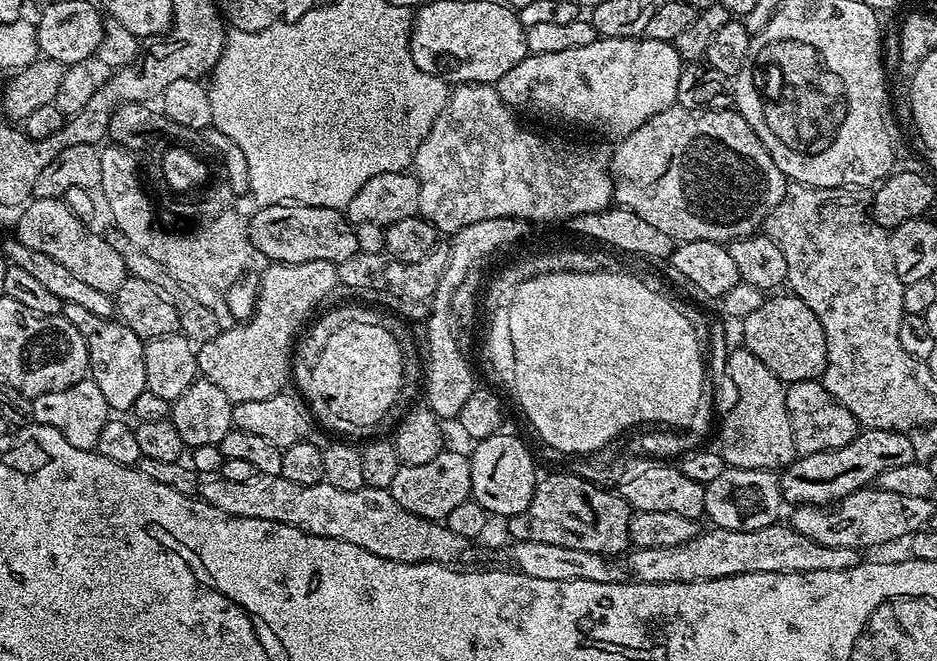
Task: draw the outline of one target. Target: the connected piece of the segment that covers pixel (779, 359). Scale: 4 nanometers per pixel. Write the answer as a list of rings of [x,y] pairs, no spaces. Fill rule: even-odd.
[[[772,294],[764,299],[762,306],[754,310],[742,321],[744,328],[743,347],[766,362],[770,370],[779,380],[788,384],[797,384],[803,380],[820,380],[828,365],[828,351],[826,350],[826,334],[822,330],[822,322],[797,296]]]

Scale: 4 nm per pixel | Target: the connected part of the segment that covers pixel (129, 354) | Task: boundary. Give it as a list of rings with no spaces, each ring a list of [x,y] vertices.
[[[64,304],[62,315],[74,326],[78,326],[78,334],[82,334],[86,342],[90,378],[96,383],[98,390],[102,390],[109,409],[116,414],[131,413],[138,394],[146,389],[145,341],[134,334],[134,330],[121,324],[119,319],[99,316],[83,306]]]

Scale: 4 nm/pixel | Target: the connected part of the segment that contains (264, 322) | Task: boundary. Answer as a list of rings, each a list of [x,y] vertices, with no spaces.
[[[272,262],[267,267],[268,269],[264,268],[260,273],[260,292],[257,294],[256,308],[252,316],[246,321],[233,323],[233,328],[225,327],[214,338],[210,338],[210,342],[196,348],[196,367],[199,375],[203,379],[214,382],[214,386],[220,387],[226,393],[226,398],[230,398],[233,404],[254,402],[257,398],[270,398],[289,387],[294,341],[301,329],[305,327],[309,317],[317,311],[315,308],[335,288],[338,288],[337,265],[330,262],[298,262],[297,264]]]

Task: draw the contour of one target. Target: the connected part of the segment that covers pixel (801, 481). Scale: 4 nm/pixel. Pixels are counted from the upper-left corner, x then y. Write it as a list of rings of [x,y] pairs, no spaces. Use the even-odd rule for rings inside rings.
[[[864,428],[857,431],[851,444],[838,450],[826,450],[818,454],[801,456],[779,473],[780,494],[789,505],[818,504],[831,506],[842,498],[854,494],[860,488],[879,481],[885,470],[894,466],[906,466],[917,459],[916,448],[908,432]]]

